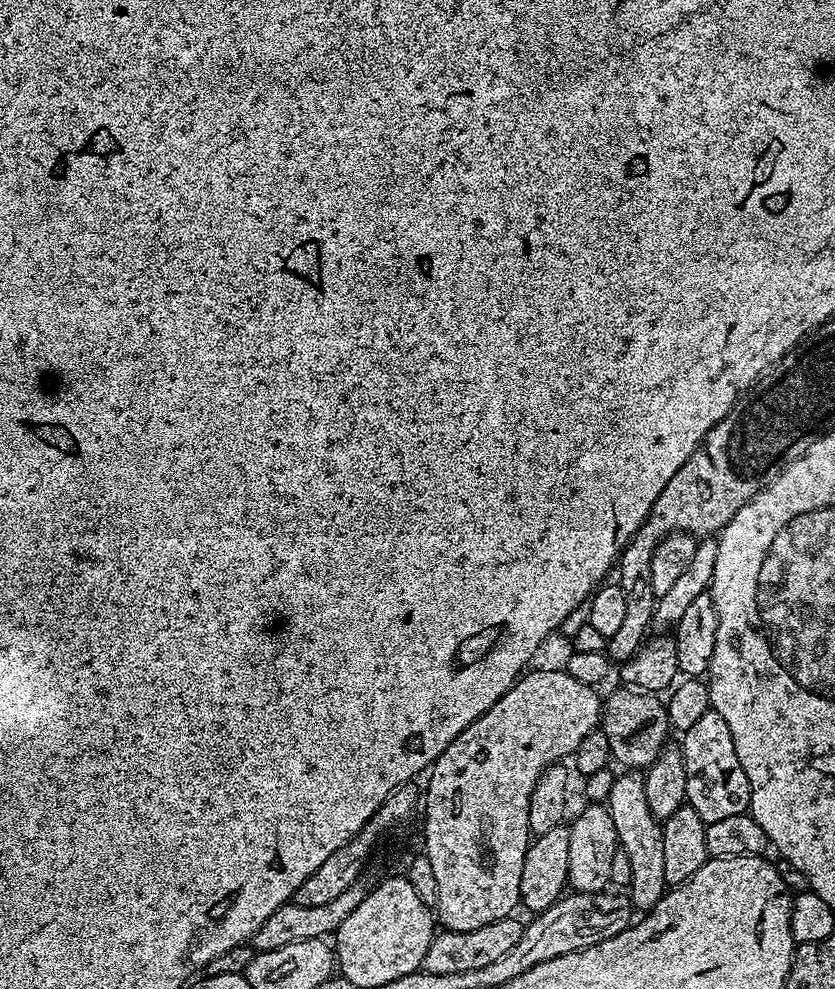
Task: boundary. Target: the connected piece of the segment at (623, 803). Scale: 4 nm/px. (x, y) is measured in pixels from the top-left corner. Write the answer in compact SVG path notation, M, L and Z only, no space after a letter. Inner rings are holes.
M628 770L625 776L617 775L612 781L612 789L606 801L610 818L614 822L614 830L620 839L619 849L626 852L630 860L631 877L626 887L633 909L647 914L664 897L666 885L664 883L663 851L662 851L662 824L646 806L646 790L644 789L643 775Z

